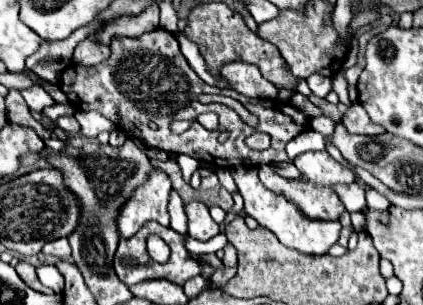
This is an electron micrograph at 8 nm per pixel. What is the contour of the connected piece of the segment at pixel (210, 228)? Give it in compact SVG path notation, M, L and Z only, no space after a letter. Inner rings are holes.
M197 204L197 210L195 210L195 240L207 242L215 234L219 234L219 226L209 218L207 206Z

